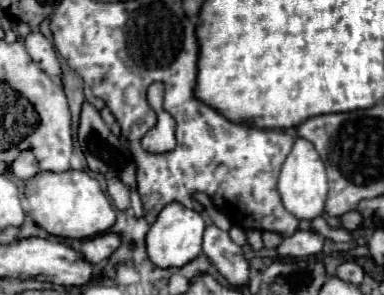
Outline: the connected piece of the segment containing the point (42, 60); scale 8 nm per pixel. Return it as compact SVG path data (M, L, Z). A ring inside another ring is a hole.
M31 32L27 38L25 38L25 50L27 54L31 56L31 60L43 68L43 72L47 74L55 74L55 76L61 76L61 66L59 66L59 60L57 60L57 54L53 50L53 44L41 34L41 32Z

